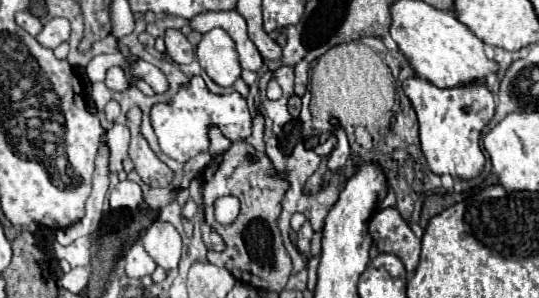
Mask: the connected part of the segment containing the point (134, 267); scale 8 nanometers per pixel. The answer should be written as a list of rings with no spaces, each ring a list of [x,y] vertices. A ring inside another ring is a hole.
[[[137,241],[127,253],[125,253],[125,275],[129,279],[141,279],[145,275],[151,275],[157,269],[155,261],[147,255],[141,241]]]

